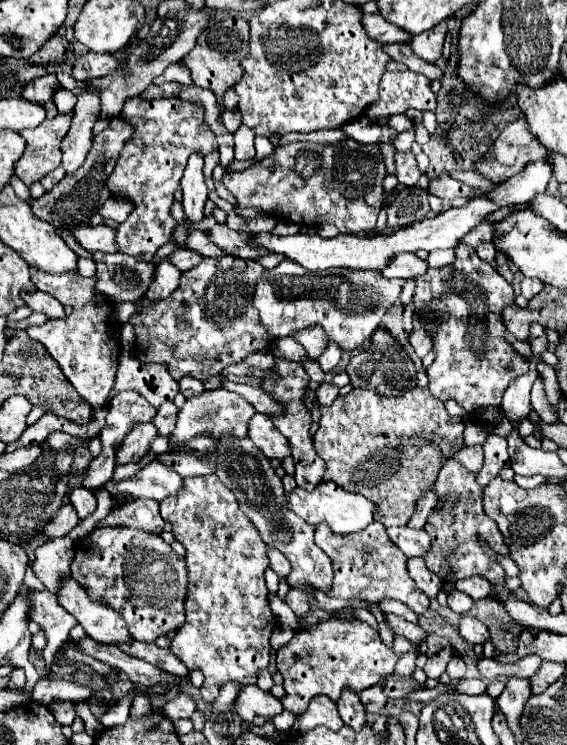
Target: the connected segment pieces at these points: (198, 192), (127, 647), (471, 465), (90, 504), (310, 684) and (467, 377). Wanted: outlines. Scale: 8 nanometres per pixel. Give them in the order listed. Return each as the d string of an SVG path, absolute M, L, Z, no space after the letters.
M191 154L183 180L181 180L181 190L183 190L183 208L185 216L189 222L201 222L203 220L203 204L207 200L207 186L205 186L205 176L203 176L203 156L201 154Z
M131 640L131 642L117 642L117 646L129 654L129 656L135 656L135 658L141 658L153 666L157 666L159 670L167 672L167 674L173 674L173 676L187 676L185 672L185 664L181 664L173 652L169 650L163 650L159 648L155 642L149 642L149 644L143 644L139 640Z
M465 446L461 452L457 452L457 462L465 464L471 472L479 472L483 464L483 446Z
M73 488L69 492L69 500L71 500L69 504L75 508L75 512L77 512L79 518L87 518L97 508L95 494L91 490L85 490L85 488Z
M361 620L319 622L307 630L295 632L293 640L277 652L277 670L285 680L285 696L281 698L281 704L291 714L299 716L307 710L309 700L317 694L325 694L337 702L345 686L351 692L361 692L383 682L385 676L393 672L397 660L397 654L381 642L379 634L369 624Z
M457 244L453 264L435 268L433 278L429 268L423 276L415 278L415 282L413 302L417 308L421 308L421 302L459 302L459 316L443 320L441 324L439 316L421 316L421 322L433 332L433 350L437 352L435 362L427 368L427 388L431 394L439 400L455 398L457 404L467 410L467 416L477 414L483 406L499 406L509 380L515 380L529 370L529 364L503 338L507 328L503 326L499 312L505 306L515 304L511 284L467 244Z

